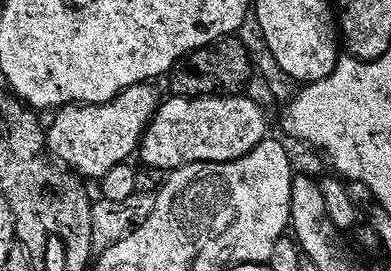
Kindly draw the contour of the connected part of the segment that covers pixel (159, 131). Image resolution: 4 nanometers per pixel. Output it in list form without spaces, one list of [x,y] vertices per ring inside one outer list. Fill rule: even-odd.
[[[195,95],[192,101],[187,97],[166,98],[143,136],[141,158],[151,169],[180,170],[236,161],[249,155],[249,143],[243,135],[255,127],[257,115],[264,112],[264,106],[247,95]]]

